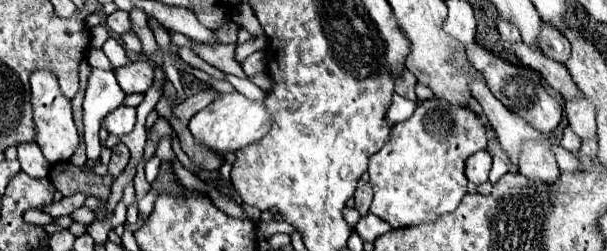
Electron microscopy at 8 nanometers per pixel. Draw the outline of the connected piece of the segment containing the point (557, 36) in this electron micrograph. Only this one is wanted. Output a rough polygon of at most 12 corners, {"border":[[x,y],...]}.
{"border":[[543,24],[539,48],[551,60],[565,64],[569,40],[553,26]]}

